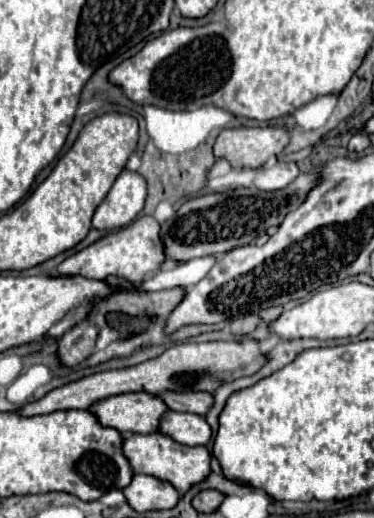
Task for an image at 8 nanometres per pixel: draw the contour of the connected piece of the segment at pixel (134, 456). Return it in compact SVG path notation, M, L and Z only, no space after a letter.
M132 433L126 435L122 441L122 453L128 459L130 467L134 473L144 473L144 475L154 475L162 481L172 483L180 493L186 493L192 485L204 481L210 473L210 451L206 447L186 447L170 437L164 437L162 433Z

